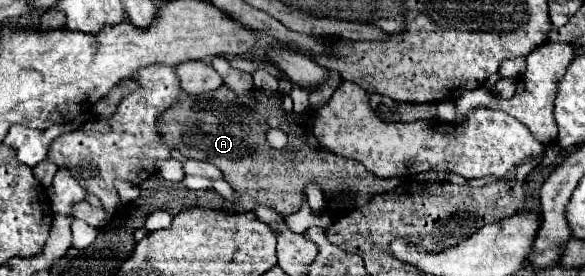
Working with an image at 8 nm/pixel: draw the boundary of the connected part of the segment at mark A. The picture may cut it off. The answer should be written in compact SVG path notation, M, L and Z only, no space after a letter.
M220 85L216 91L204 95L188 95L182 91L176 103L160 115L158 133L170 149L178 149L184 157L216 165L238 193L236 203L232 203L236 211L254 211L258 205L266 205L286 217L302 207L304 187L308 183L320 183L326 197L330 197L332 191L350 187L354 191L354 205L358 207L404 181L404 177L380 179L364 169L362 163L322 149L312 135L312 109L306 113L292 111L292 141L288 141L284 149L272 149L266 141L266 133L272 127L280 129L282 119L280 93L268 95L260 89L252 89L250 93L236 95Z

